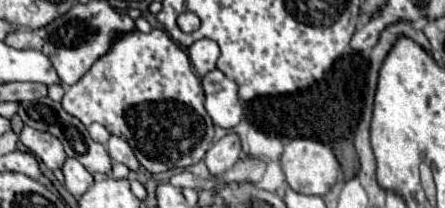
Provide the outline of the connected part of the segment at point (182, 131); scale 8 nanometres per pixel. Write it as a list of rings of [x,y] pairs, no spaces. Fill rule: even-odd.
[[[155,29],[151,33],[135,31],[119,37],[111,45],[111,51],[99,57],[87,75],[65,91],[61,105],[67,107],[67,113],[77,117],[85,127],[97,121],[111,135],[129,141],[141,167],[151,173],[185,169],[193,163],[199,163],[213,139],[213,121],[203,105],[203,87],[195,77],[185,51],[175,45],[163,29]]]

